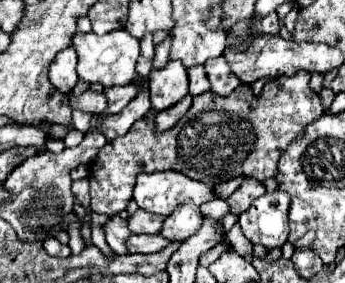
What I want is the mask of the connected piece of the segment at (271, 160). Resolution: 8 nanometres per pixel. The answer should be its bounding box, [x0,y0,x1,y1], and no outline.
[88,71,324,217]

